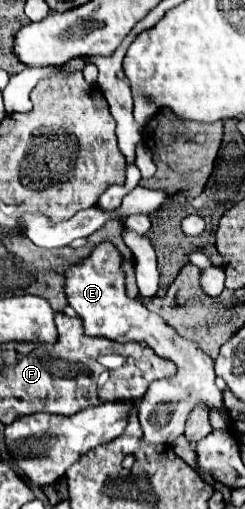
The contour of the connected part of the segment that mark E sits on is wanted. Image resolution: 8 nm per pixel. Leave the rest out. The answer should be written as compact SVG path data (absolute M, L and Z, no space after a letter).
M99 244L93 254L81 264L67 270L67 300L69 306L79 314L89 336L105 336L117 342L145 342L159 356L171 358L177 364L177 374L167 380L157 380L149 386L147 394L139 402L139 424L143 428L143 442L171 444L183 434L185 420L193 406L207 404L211 410L211 424L215 430L223 430L221 404L223 394L215 386L213 360L191 340L171 330L161 316L149 312L137 300L125 296L125 276L121 270L121 256L113 244Z

